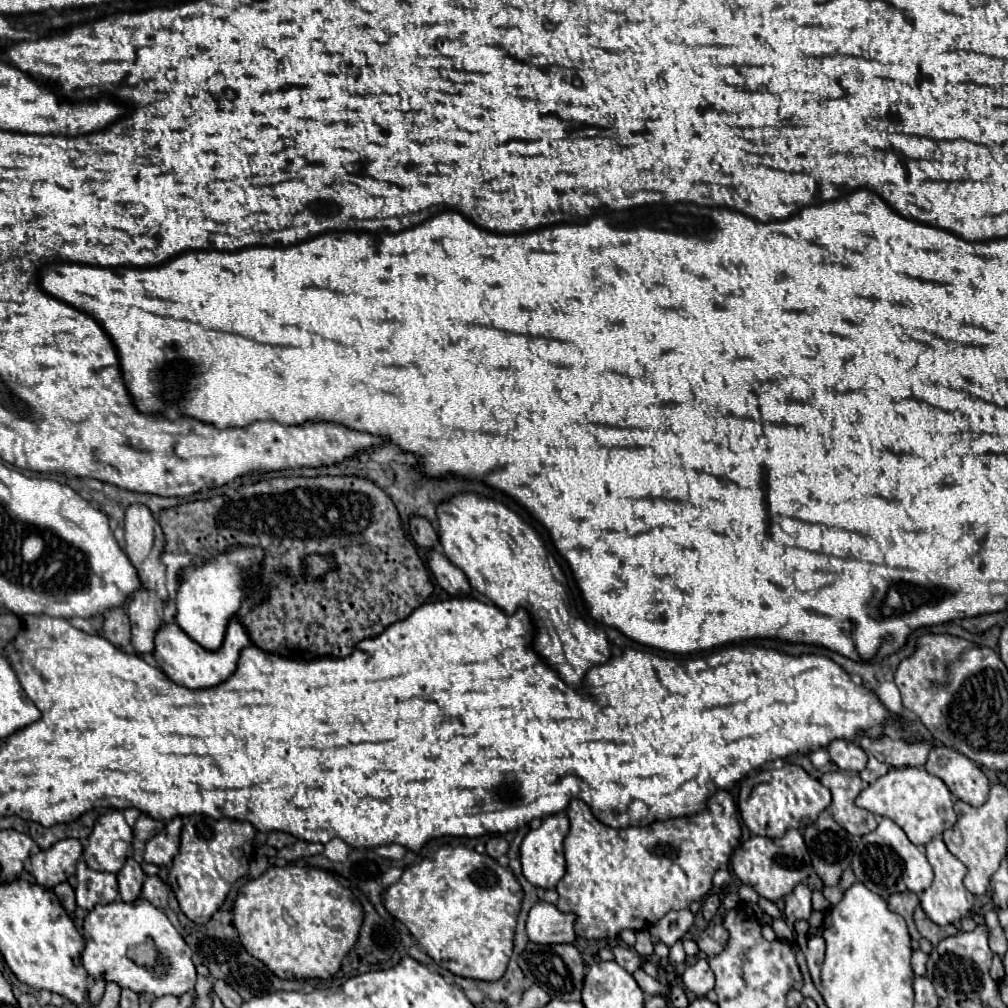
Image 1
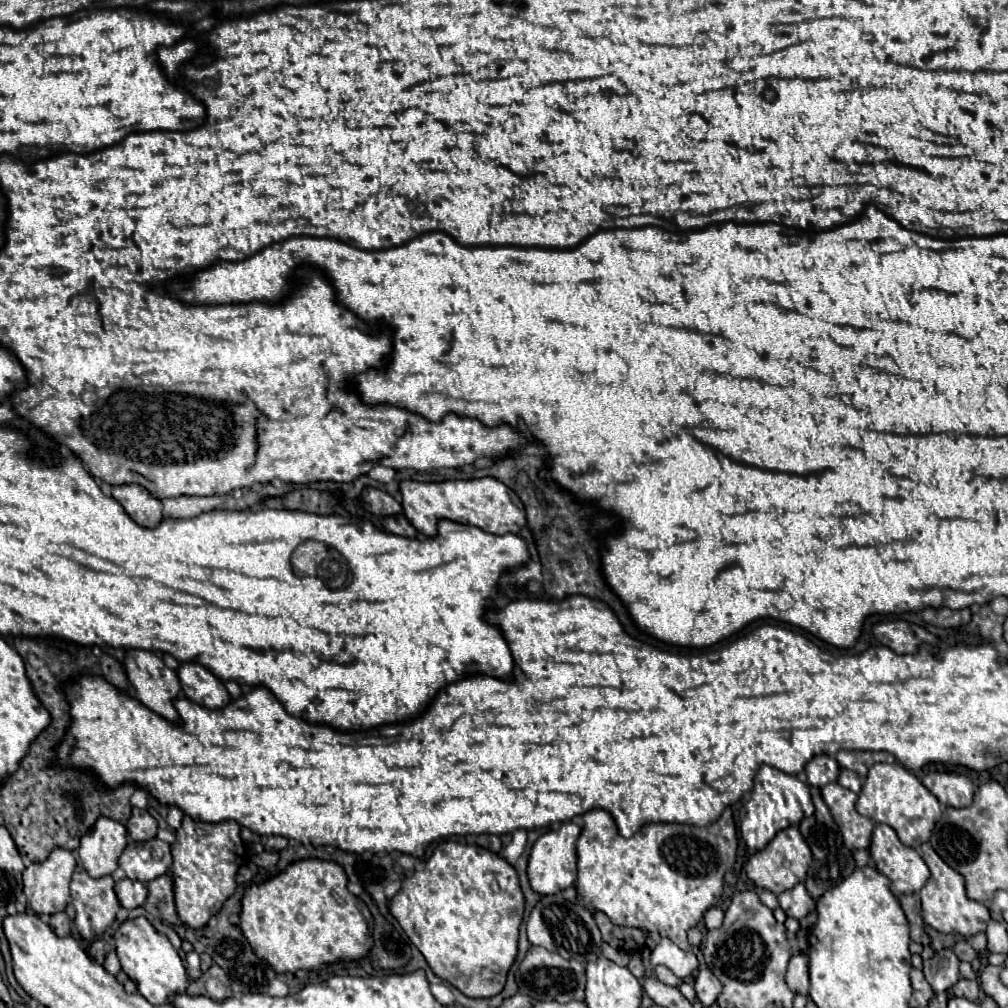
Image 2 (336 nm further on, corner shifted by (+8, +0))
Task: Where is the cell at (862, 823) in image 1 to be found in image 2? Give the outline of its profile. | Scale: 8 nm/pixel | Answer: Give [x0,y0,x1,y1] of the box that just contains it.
[822,783,874,849]

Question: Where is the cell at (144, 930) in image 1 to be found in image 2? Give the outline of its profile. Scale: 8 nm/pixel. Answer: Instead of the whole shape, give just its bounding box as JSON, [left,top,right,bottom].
[112,917,188,1005]

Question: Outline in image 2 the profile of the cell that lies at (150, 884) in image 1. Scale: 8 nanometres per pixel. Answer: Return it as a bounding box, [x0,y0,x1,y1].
[144,875,182,925]

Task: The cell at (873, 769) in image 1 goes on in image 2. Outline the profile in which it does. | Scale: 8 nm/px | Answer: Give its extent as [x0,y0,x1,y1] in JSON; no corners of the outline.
[838,769,862,793]

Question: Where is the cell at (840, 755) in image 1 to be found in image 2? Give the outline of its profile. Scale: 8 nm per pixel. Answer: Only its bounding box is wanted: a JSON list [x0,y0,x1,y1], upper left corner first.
[806,755,840,787]

